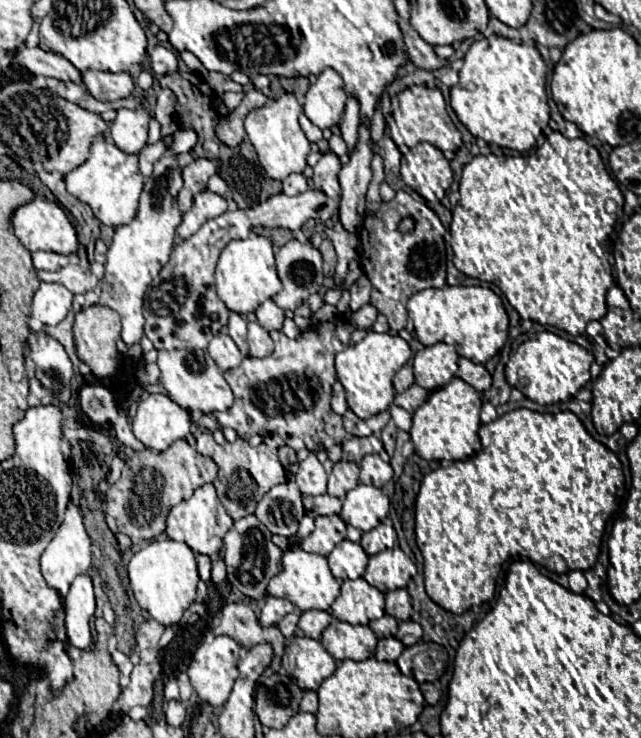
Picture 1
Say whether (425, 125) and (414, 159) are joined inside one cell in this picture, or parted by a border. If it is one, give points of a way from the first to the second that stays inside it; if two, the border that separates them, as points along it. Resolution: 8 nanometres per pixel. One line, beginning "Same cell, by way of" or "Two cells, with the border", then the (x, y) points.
Two cells, with the border (411, 148), (414, 148), (419, 143), (428, 142), (429, 144), (435, 146), (435, 148), (441, 150), (441, 152), (443, 152), (444, 154)

